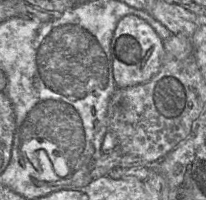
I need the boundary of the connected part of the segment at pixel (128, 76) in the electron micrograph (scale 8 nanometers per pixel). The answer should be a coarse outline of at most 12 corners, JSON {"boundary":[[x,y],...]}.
{"boundary":[[124,16],[111,40],[117,88],[149,81],[164,40],[143,19]]}

